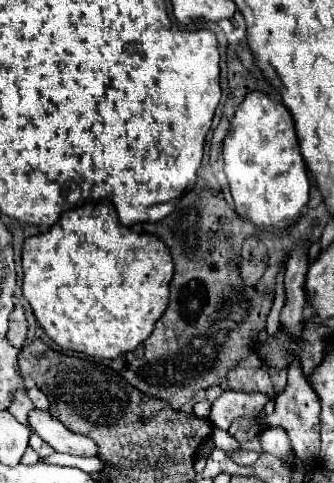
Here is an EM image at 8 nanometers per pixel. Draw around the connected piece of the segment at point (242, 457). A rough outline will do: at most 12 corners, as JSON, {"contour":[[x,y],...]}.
{"contour":[[250,450],[232,454],[238,466],[250,466],[258,454]]}

